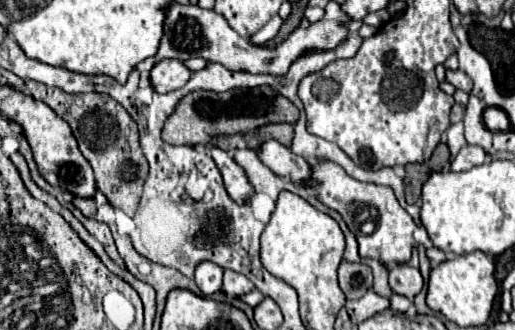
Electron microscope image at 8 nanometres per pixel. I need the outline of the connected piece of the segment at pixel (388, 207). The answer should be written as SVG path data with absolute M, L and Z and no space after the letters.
M322 160L318 166L312 166L312 180L310 186L316 188L318 198L332 210L336 210L344 222L348 224L350 232L358 240L360 256L374 258L384 266L396 266L410 262L412 246L414 246L414 220L412 216L398 204L394 192L388 186L358 182L350 178L344 168L334 162Z

